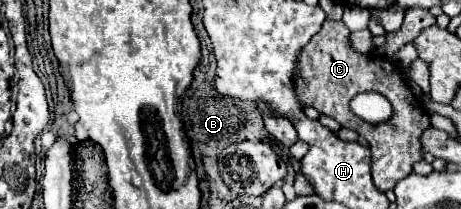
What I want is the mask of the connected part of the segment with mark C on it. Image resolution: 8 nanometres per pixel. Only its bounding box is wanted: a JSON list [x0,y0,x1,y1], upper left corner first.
[294,19,430,193]

